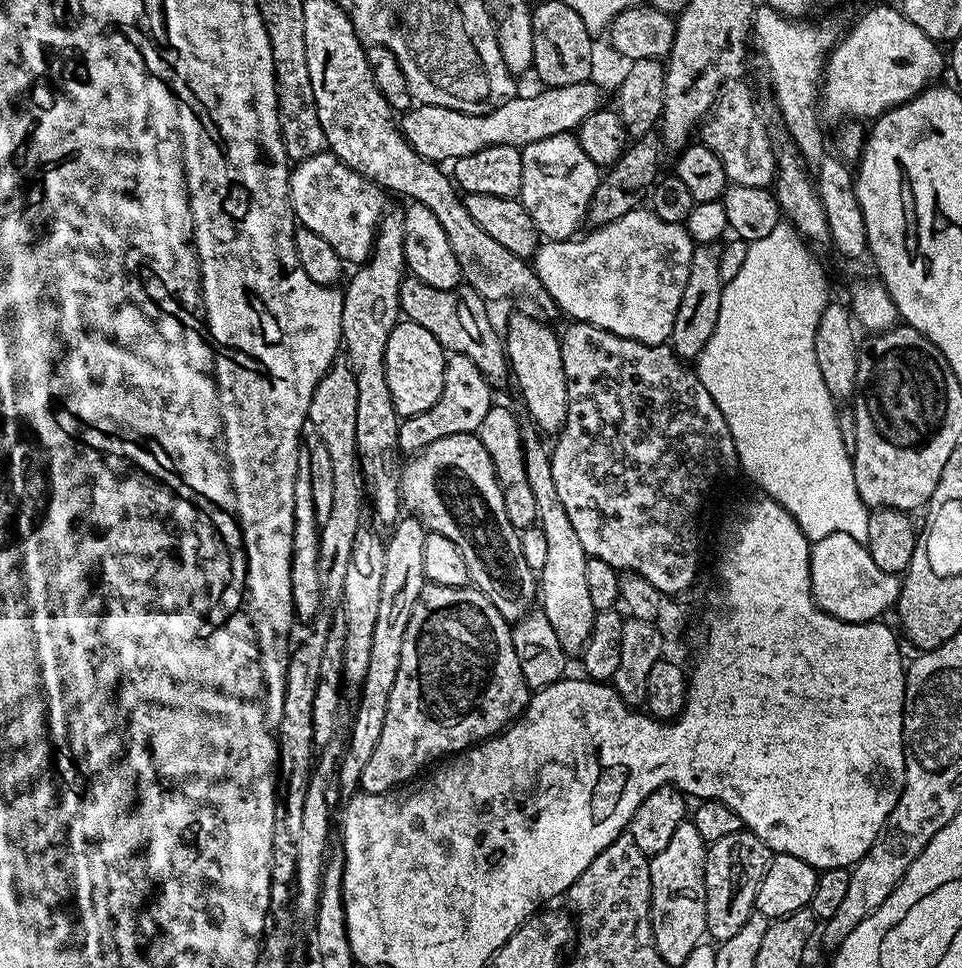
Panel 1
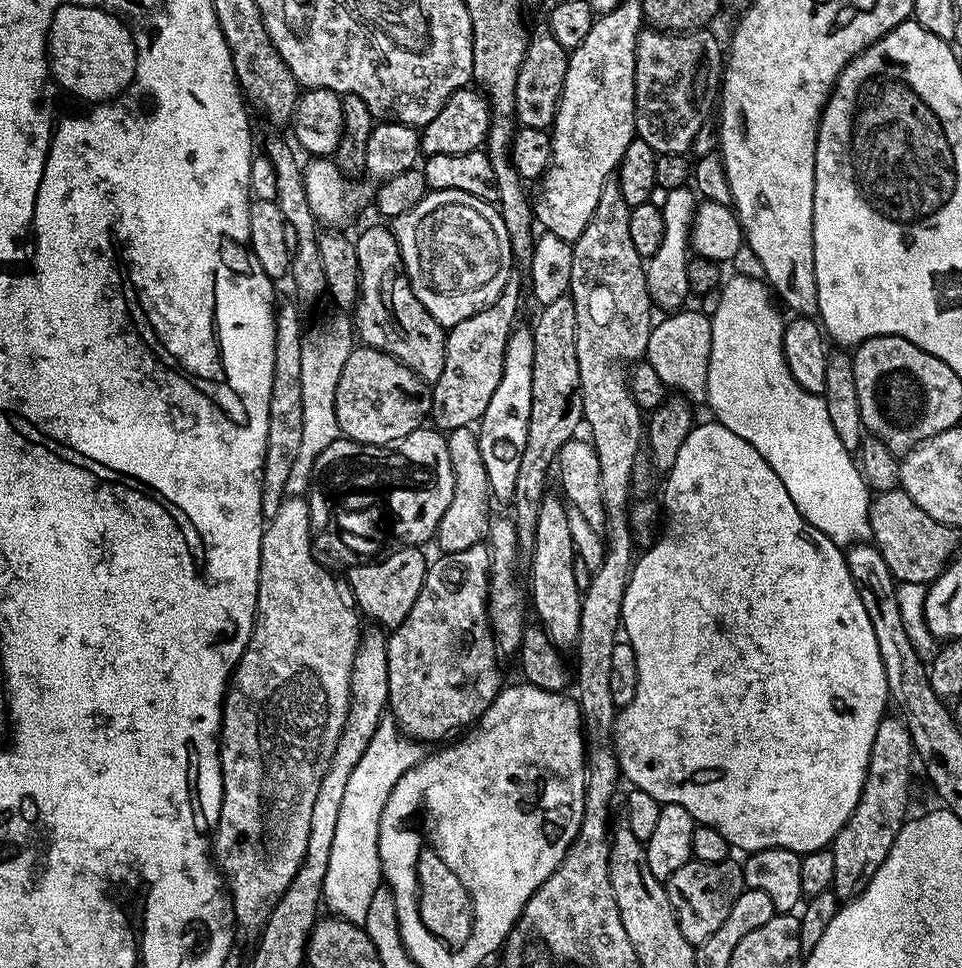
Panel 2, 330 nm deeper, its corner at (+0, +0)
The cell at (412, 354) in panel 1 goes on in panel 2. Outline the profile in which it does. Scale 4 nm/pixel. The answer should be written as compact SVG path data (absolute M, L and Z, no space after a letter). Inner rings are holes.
M356 346L346 359L334 402L341 437L359 444L389 444L421 427L433 408L429 385L390 354Z

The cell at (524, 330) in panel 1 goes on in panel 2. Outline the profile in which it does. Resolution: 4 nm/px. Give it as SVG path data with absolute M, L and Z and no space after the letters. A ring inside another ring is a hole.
M545 495L542 506L538 510L538 526L534 534L534 550L530 554L532 560L532 592L530 588L530 604L536 607L536 616L539 627L544 629L553 644L561 650L573 647L578 638L578 626L580 625L580 597L582 589L578 582L574 582L574 562L577 560L574 542L570 538L570 522L568 508L565 501L559 495Z

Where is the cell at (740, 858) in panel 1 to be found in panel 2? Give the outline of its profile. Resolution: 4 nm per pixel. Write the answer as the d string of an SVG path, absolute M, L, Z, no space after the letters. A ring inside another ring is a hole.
M693 858L666 881L668 897L676 912L678 926L686 942L693 946L706 942L706 938L710 938L710 934L714 934L714 930L718 930L718 926L726 922L734 902L738 902L744 892L744 869L739 863L735 864L734 860L729 858L711 864Z

